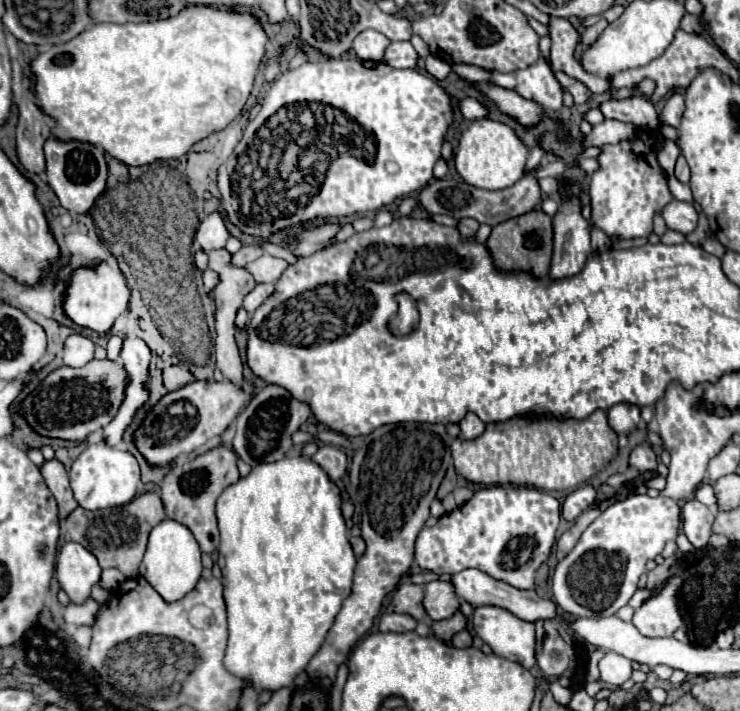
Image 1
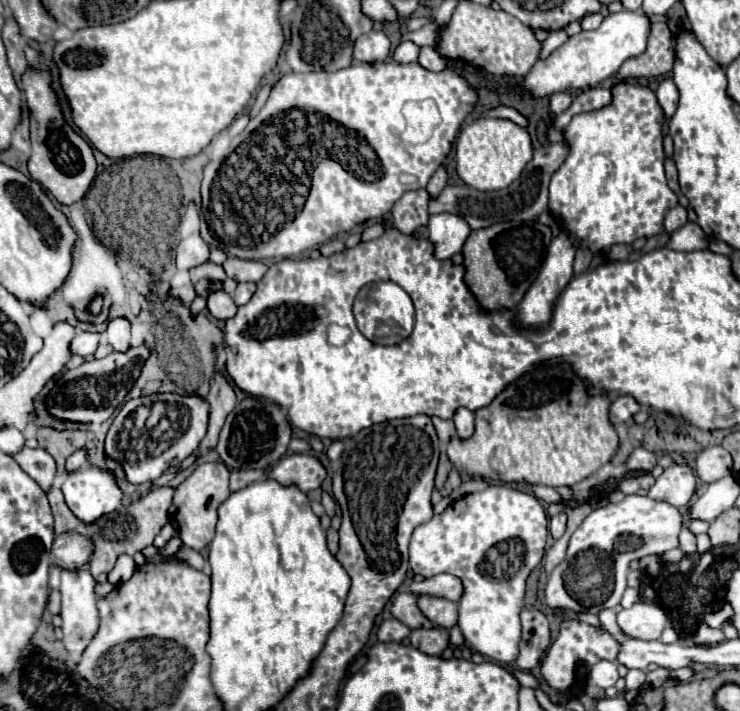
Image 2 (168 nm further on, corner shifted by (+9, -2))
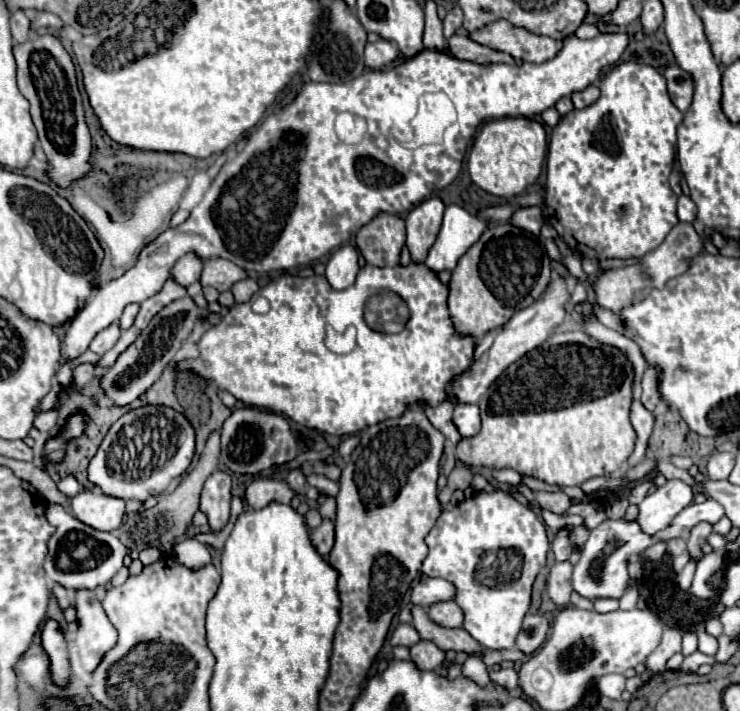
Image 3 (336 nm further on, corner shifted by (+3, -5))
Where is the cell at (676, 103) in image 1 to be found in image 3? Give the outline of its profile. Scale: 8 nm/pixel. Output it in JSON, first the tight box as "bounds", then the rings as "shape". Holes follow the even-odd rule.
{"bounds":[665,66,693,112],"shape":[[[669,66],[665,70],[665,80],[667,80],[667,88],[669,88],[669,96],[673,100],[673,104],[685,112],[691,102],[693,102],[693,78],[691,74],[687,74],[685,70],[679,70],[679,66]]]}

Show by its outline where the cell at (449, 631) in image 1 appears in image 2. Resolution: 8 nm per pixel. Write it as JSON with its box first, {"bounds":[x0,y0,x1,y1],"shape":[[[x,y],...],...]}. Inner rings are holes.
{"bounds":[409,627,449,655],"shape":[[[441,627],[413,629],[409,639],[411,639],[411,645],[417,647],[419,651],[427,655],[441,655],[443,649],[449,645],[449,631]]]}

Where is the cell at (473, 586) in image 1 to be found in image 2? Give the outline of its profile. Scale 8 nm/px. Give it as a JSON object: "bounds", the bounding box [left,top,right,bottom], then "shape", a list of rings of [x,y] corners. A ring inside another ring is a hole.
{"bounds":[411,573,463,603],"shape":[[[441,573],[425,581],[413,581],[411,583],[411,593],[415,595],[435,595],[435,597],[445,597],[453,603],[457,603],[463,595],[463,583],[455,575]]]}

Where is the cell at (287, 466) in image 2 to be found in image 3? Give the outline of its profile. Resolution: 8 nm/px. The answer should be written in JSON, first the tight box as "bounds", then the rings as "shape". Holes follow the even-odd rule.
{"bounds":[245,478,295,510],"shape":[[[255,478],[247,490],[245,490],[245,502],[255,508],[261,510],[263,506],[271,504],[271,502],[283,502],[289,504],[291,498],[295,496],[295,492],[283,482],[283,480],[271,480],[271,478]]]}

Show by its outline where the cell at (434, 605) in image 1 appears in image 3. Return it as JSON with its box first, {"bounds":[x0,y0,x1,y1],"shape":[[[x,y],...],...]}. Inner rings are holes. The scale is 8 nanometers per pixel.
{"bounds":[429,600,463,628],"shape":[[[455,600],[437,602],[429,606],[429,618],[445,628],[461,628],[463,626],[463,610],[457,606]]]}

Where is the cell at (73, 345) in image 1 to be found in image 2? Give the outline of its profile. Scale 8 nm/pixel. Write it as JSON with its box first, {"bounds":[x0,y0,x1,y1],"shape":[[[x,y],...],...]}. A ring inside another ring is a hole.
{"bounds":[71,333,101,357],"shape":[[[77,333],[71,343],[71,353],[81,355],[81,357],[89,357],[95,353],[99,339],[101,337],[97,333]]]}

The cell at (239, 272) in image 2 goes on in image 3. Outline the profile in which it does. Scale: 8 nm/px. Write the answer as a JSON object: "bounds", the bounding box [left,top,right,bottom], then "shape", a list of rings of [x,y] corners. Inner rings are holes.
{"bounds":[201,258,247,292],"shape":[[[211,258],[203,262],[201,272],[201,286],[213,286],[219,292],[229,290],[235,282],[247,278],[245,270],[235,266],[233,262],[227,262],[225,258]]]}

